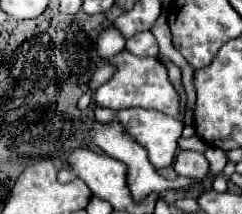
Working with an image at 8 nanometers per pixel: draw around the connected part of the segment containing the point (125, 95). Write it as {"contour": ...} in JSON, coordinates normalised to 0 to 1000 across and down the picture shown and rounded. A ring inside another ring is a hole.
{"contour":[[[500,234],[483,262],[442,280],[450,299],[467,299],[483,327],[459,355],[459,374],[442,374],[426,402],[401,411],[393,430],[393,486],[417,505],[467,505],[467,514],[500,514],[500,505],[541,505],[541,495],[591,495],[591,505],[640,505],[690,542],[731,542],[740,533],[740,439],[731,421],[707,402],[698,355],[690,355],[690,318],[674,290],[657,290],[649,271],[583,271],[541,252],[533,234]]]}

